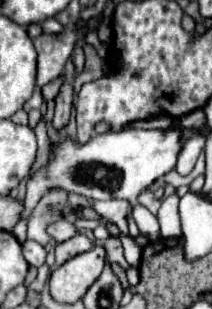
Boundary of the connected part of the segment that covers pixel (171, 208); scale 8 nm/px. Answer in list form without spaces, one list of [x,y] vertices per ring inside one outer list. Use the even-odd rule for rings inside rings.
[[[178,193],[168,195],[158,211],[158,221],[162,229],[162,237],[180,237],[180,221],[178,221]]]

